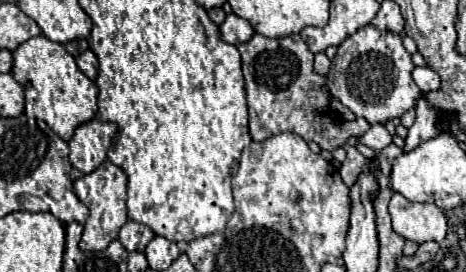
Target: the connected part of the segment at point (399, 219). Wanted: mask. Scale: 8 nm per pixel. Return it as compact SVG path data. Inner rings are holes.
M395 192L389 202L389 214L393 220L393 230L411 242L423 244L427 240L441 242L447 232L447 220L443 210L435 204L409 202L403 194Z

